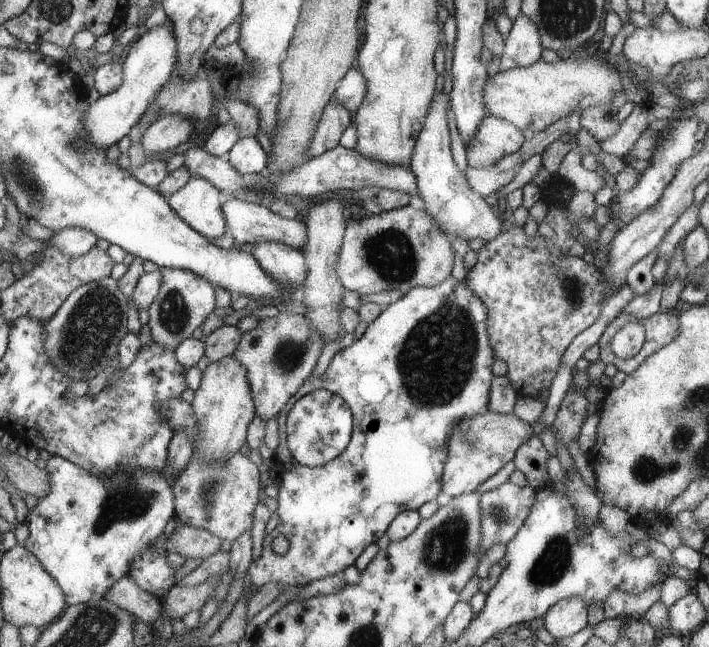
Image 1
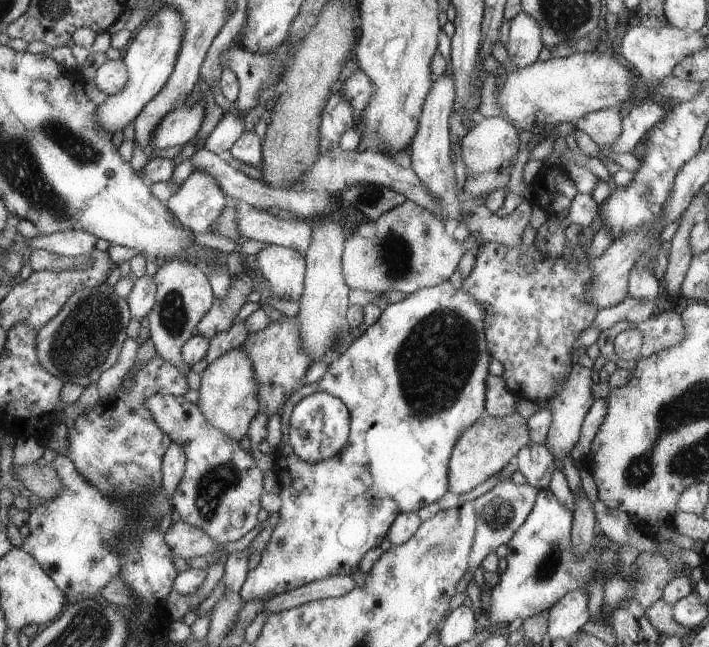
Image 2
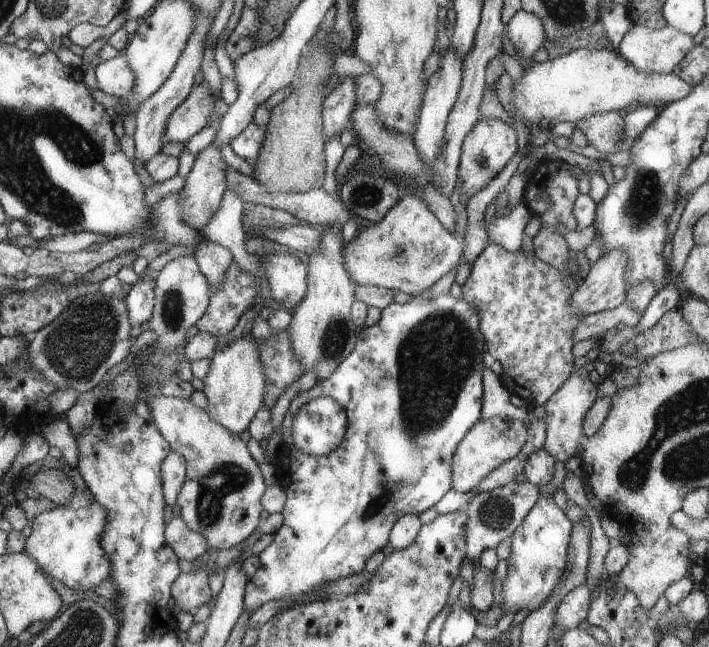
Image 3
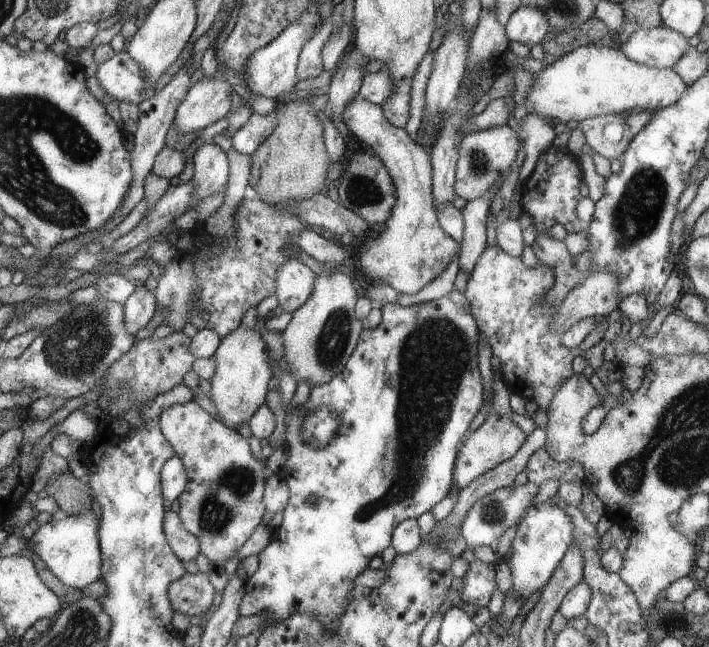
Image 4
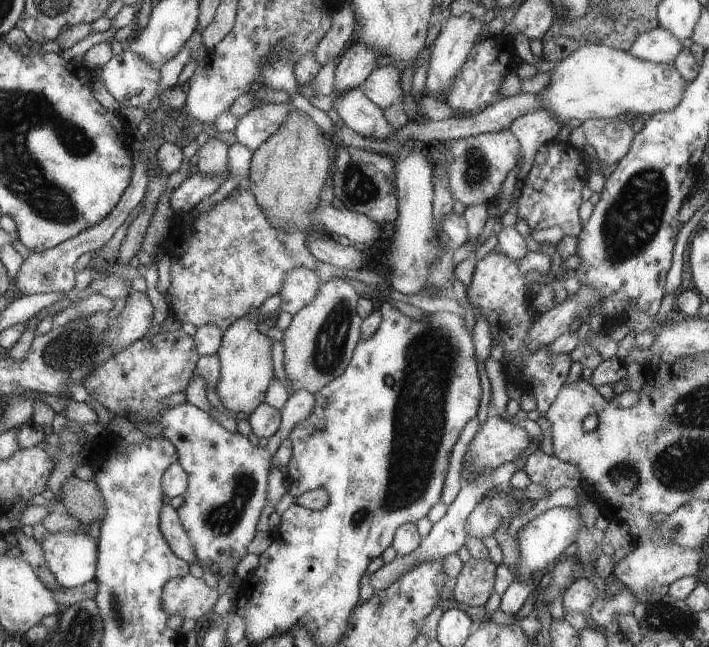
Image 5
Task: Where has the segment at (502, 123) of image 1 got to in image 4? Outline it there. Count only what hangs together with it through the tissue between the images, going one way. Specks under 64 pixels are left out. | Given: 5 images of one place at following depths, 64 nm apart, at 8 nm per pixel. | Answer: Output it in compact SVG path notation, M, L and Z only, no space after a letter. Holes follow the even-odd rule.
M508 126L486 128L486 130L478 130L478 132L464 135L460 146L458 146L460 154L456 166L455 194L467 202L474 198L480 198L510 170L512 162L516 160L518 150L520 150L518 136Z

